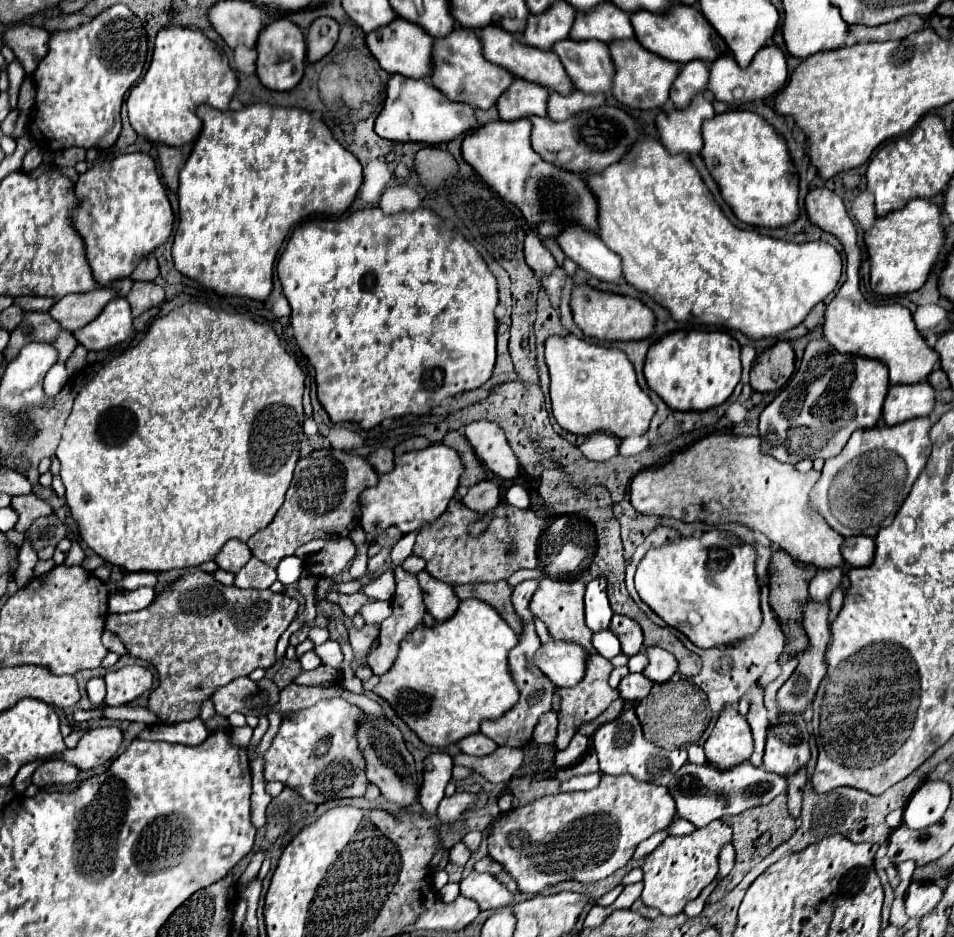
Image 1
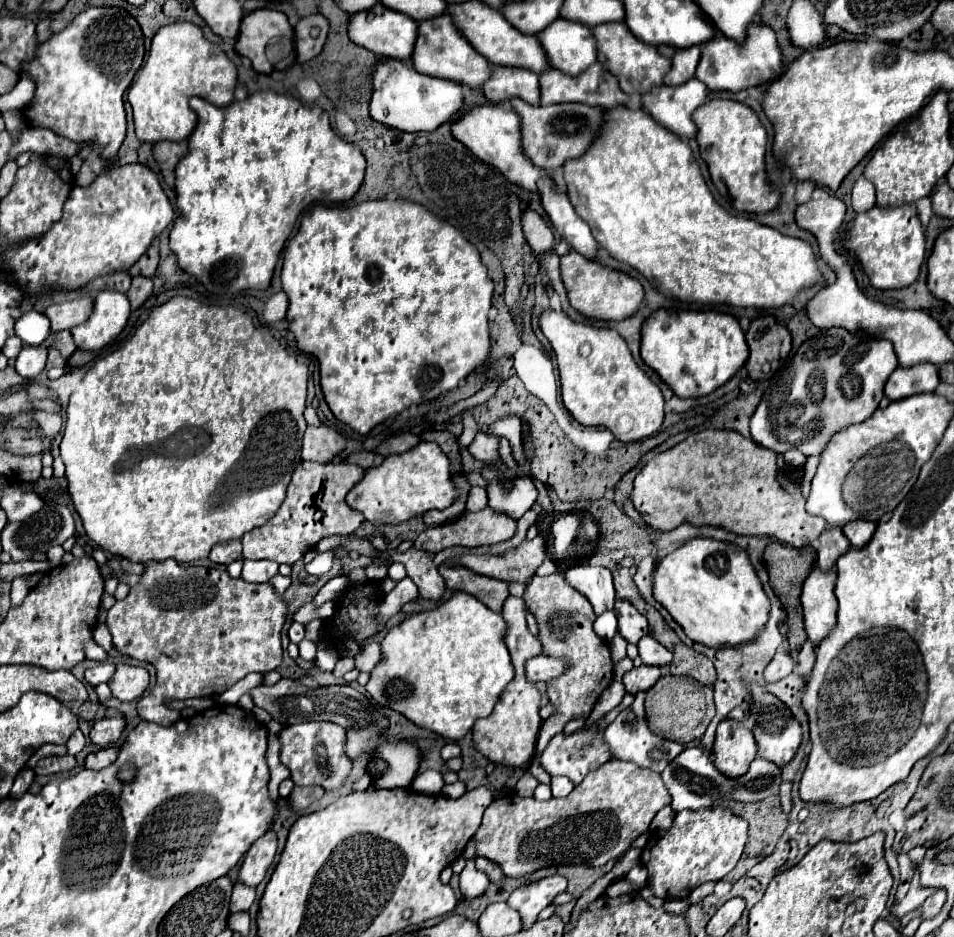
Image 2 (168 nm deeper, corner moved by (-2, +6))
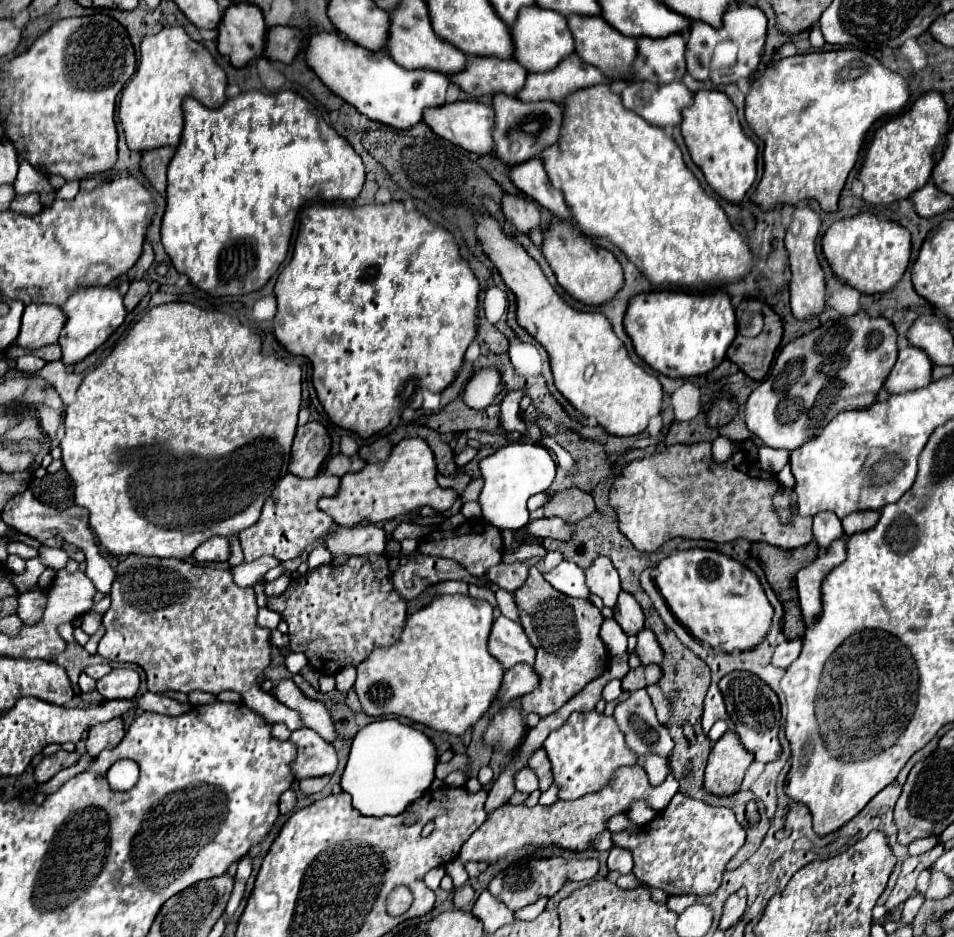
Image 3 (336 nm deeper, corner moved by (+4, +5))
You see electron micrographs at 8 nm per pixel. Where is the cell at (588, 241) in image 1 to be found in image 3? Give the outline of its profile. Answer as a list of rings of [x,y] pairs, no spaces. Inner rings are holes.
[[[533,158],[533,162],[525,162],[525,166],[511,166],[509,178],[523,194],[545,206],[553,216],[571,220],[569,206],[565,204],[563,194],[551,186],[541,158]]]

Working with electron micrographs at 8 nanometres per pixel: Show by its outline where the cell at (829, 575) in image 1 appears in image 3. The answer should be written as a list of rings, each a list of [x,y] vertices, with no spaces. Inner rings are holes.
[[[821,512],[813,518],[813,536],[815,536],[815,542],[819,544],[819,548],[829,548],[829,544],[843,536],[843,526],[841,526],[841,520],[835,516],[835,514],[829,514],[829,512]]]

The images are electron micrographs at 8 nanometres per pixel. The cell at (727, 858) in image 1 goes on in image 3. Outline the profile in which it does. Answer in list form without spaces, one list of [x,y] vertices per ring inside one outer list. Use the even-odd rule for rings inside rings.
[[[669,896],[667,908],[673,910],[673,912],[677,912],[677,914],[681,914],[681,912],[683,912],[687,906],[691,906],[695,900],[697,900],[697,898],[693,898],[693,896]]]

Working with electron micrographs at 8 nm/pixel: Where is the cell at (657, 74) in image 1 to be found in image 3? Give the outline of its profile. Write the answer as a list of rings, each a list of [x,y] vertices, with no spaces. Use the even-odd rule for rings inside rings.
[[[569,14],[569,30],[573,30],[575,52],[581,56],[581,60],[589,62],[591,66],[597,66],[599,70],[613,78],[627,74],[633,60],[637,58],[637,40],[623,36],[603,18],[585,18],[583,14]]]

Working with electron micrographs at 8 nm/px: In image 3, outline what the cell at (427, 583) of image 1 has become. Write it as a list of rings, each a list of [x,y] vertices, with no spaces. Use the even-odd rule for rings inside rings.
[[[357,524],[357,526],[337,526],[331,534],[325,536],[325,546],[333,556],[341,554],[383,554],[385,550],[385,530],[375,524]]]

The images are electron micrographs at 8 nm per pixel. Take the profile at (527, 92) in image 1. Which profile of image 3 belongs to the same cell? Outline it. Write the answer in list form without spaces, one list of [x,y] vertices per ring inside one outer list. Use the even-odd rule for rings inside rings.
[[[469,56],[465,70],[461,70],[461,74],[453,74],[449,80],[471,96],[497,92],[515,96],[523,88],[525,78],[527,70],[517,60],[509,62],[501,58]]]

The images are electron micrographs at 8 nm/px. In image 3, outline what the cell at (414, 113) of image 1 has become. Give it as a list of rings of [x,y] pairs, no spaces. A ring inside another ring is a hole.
[[[327,30],[311,32],[305,62],[323,80],[323,84],[347,104],[355,106],[367,118],[397,130],[405,130],[421,122],[425,108],[445,104],[445,92],[449,88],[449,78],[445,74],[437,74],[435,70],[405,70],[403,66],[397,66],[385,50],[365,50],[337,32]]]

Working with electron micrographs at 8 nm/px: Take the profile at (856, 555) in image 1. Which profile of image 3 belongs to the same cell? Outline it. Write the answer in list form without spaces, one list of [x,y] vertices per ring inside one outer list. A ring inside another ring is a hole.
[[[861,510],[857,514],[849,514],[849,516],[845,516],[841,520],[843,522],[843,530],[845,530],[847,536],[863,532],[863,530],[869,530],[869,528],[873,528],[877,524],[879,516],[881,516],[879,510],[865,510],[865,512]]]

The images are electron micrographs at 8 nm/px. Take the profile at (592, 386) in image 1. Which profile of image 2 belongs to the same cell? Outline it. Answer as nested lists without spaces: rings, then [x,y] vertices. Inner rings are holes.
[[[545,311],[539,325],[557,357],[563,405],[577,423],[607,427],[623,443],[645,439],[661,427],[661,389],[639,369],[617,331],[575,323],[563,311]]]

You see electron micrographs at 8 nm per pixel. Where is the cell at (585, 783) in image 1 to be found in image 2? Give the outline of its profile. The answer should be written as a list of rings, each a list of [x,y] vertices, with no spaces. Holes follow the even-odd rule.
[[[551,777],[553,797],[567,797],[575,787],[567,781],[567,777]]]

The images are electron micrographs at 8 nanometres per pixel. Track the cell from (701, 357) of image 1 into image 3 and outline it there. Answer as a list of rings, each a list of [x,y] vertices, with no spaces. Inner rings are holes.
[[[651,290],[649,294],[637,294],[633,302],[629,302],[629,310],[625,312],[625,332],[629,334],[635,352],[657,372],[671,378],[687,378],[701,376],[719,366],[725,358],[727,348],[735,338],[735,310],[731,306],[731,298],[725,290],[707,292],[707,294],[691,294],[691,292],[675,292],[675,290]]]

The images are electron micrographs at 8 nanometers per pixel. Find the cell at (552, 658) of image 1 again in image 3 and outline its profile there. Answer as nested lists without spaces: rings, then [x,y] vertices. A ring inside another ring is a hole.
[[[517,664],[509,670],[505,670],[501,690],[497,692],[497,700],[503,704],[509,704],[517,696],[523,696],[531,692],[539,684],[537,674],[533,672],[533,666],[529,664]]]

